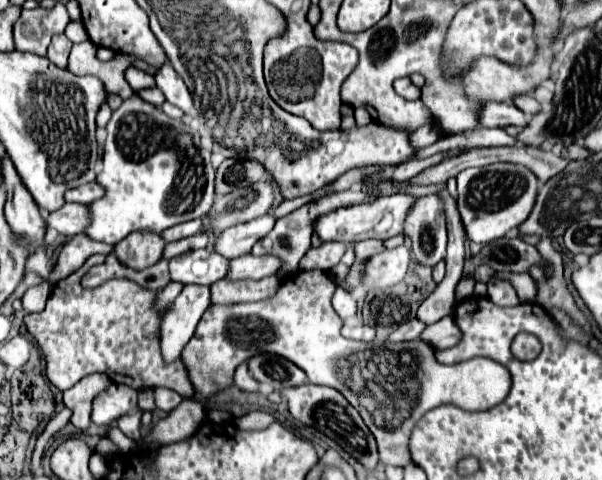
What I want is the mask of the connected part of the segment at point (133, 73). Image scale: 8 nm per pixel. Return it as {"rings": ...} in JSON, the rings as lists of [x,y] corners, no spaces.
{"rings":[[[128,68],[124,76],[126,76],[126,82],[132,86],[134,92],[138,92],[138,90],[142,90],[142,88],[152,88],[152,86],[156,86],[154,76],[148,74],[148,72],[144,72],[144,70],[140,70],[140,68]]]}

